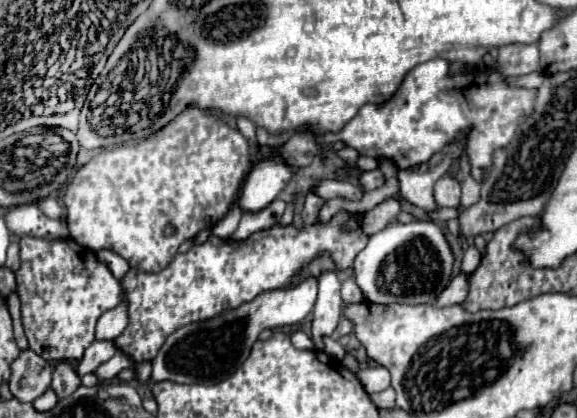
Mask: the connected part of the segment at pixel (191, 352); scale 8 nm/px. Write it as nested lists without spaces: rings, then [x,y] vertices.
[[[309,276],[299,284],[267,290],[251,302],[223,310],[221,314],[205,322],[191,322],[187,326],[177,328],[165,340],[157,358],[153,360],[151,382],[173,380],[181,384],[217,384],[229,378],[243,364],[243,360],[247,360],[253,342],[265,328],[279,328],[301,322],[313,310],[315,298],[317,280]]]

